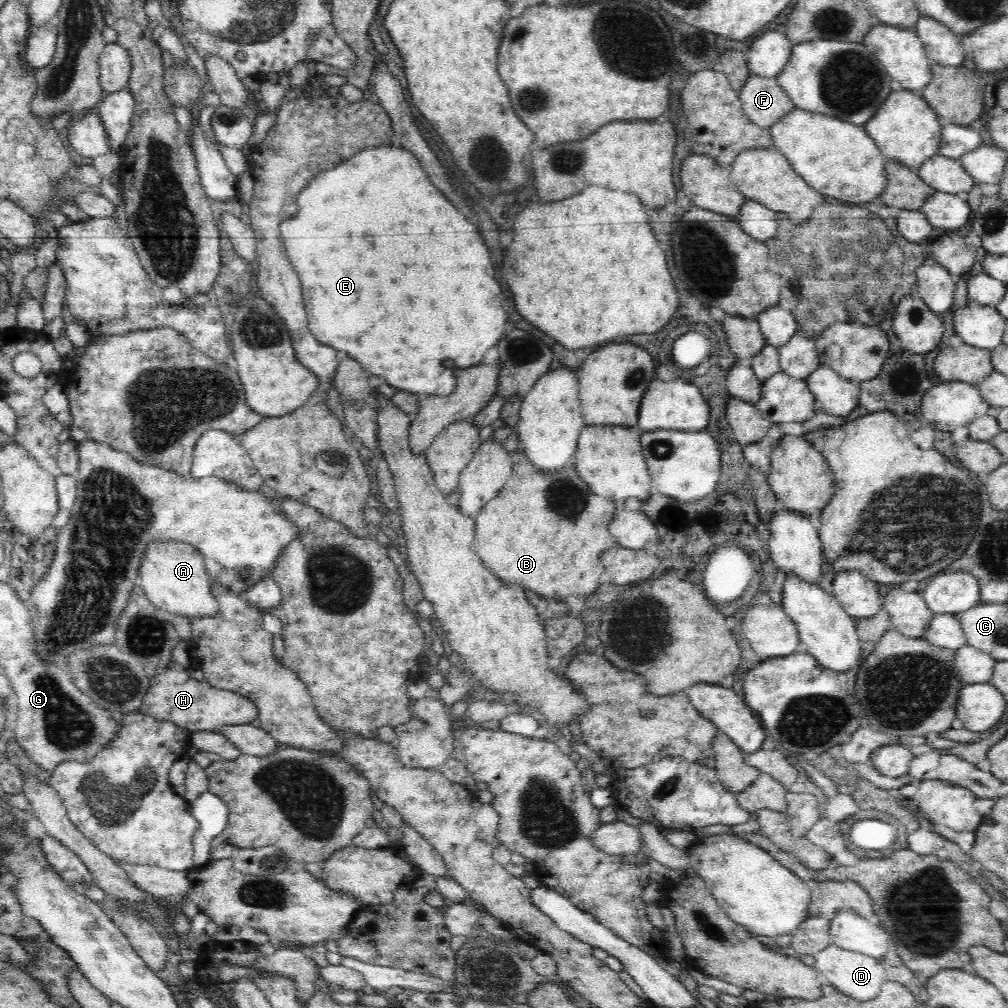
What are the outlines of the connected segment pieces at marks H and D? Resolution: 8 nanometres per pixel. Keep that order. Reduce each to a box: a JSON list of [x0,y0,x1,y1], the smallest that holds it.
[[139,668,258,733],[813,943,887,1000]]

